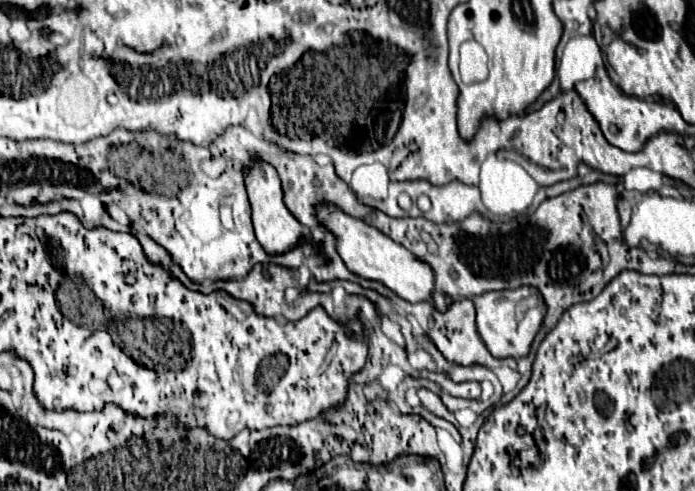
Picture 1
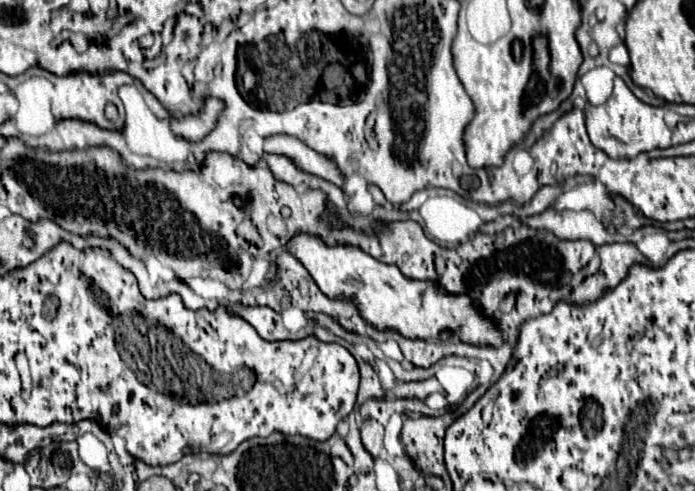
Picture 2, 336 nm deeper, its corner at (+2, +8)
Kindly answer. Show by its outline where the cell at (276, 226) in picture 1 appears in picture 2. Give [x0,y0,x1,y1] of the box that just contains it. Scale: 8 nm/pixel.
[287,234,501,346]

